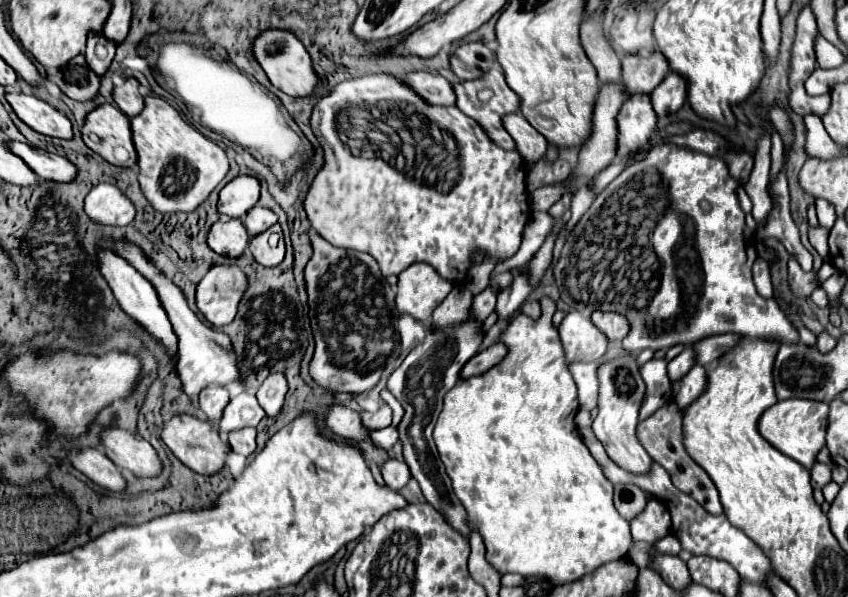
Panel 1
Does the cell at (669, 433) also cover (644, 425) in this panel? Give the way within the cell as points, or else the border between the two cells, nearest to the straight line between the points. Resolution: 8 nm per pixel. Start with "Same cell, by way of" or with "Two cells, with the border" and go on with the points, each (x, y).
Same cell, by way of (656, 431)

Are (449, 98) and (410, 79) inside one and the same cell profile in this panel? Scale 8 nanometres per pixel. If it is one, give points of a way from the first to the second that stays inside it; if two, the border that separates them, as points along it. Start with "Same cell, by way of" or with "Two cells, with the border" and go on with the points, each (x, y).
Same cell, by way of (445, 89)

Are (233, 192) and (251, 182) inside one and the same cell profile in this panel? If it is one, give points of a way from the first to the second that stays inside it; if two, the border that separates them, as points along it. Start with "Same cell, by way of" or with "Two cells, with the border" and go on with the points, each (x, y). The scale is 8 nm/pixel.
Same cell, by way of (242, 190)

